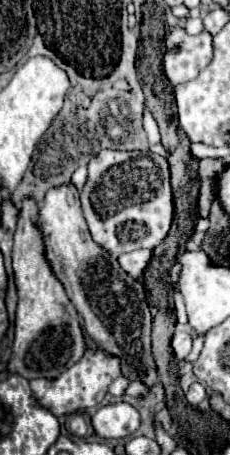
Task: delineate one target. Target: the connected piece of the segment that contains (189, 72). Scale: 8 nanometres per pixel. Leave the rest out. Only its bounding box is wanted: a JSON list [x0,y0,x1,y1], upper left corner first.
[163,26,213,84]

